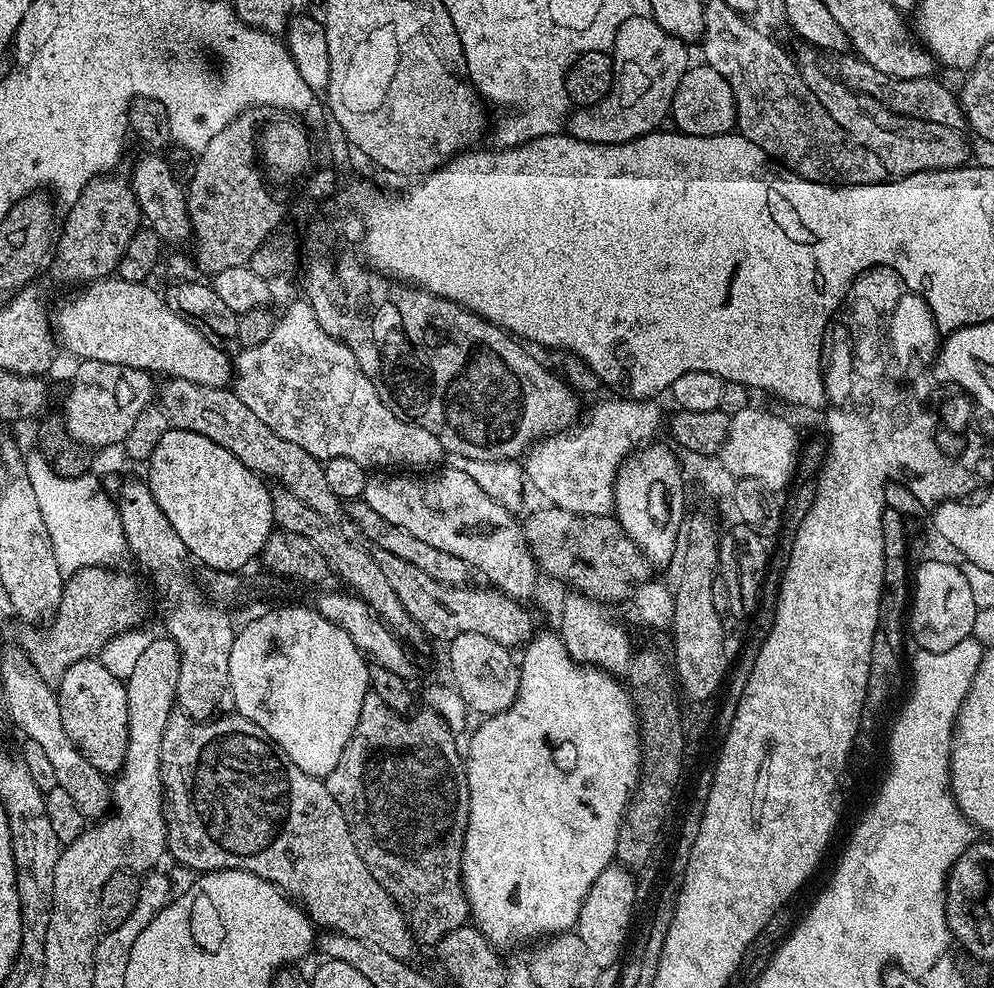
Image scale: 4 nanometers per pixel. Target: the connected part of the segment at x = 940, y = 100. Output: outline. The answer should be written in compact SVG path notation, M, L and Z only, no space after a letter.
M840 54L830 65L831 71L837 80L841 80L847 88L866 94L874 98L882 106L886 106L897 117L910 120L925 120L931 124L945 124L954 129L959 129L962 124L962 109L957 97L944 84L939 84L939 79L927 76L926 78L902 78L896 80L892 76L882 74L882 70L874 70L870 62L861 60L855 54Z

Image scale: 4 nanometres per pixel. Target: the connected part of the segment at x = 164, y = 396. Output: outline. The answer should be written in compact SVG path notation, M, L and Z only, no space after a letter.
M165 379L158 388L158 403L168 414L168 423L178 430L190 430L194 434L202 434L202 438L210 438L210 442L218 442L222 450L230 450L238 462L242 462L261 478L274 478L281 487L293 492L309 508L318 510L322 518L333 522L343 511L343 503L327 485L323 463L307 454L302 446L281 438L256 417L238 398L231 387L211 388L198 382Z

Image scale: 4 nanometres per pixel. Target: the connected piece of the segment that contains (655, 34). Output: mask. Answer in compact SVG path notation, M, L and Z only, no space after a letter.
M651 16L626 18L610 49L612 87L598 104L580 106L566 121L567 135L591 144L625 144L657 131L669 115L671 102L685 71L690 67L689 45L672 36Z

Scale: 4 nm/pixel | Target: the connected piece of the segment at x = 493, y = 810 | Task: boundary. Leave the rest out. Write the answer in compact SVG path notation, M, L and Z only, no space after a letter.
M533 635L523 649L524 660L519 661L520 685L513 704L479 722L468 748L466 744L466 775L468 777L468 825L464 831L464 845L460 855L460 879L468 899L470 920L497 949L523 940L551 938L561 932L575 929L582 902L593 885L593 877L600 872L618 842L620 823L629 806L630 794L640 780L641 742L636 708L627 687L611 672L602 672L595 666L577 664L570 658L559 635Z

